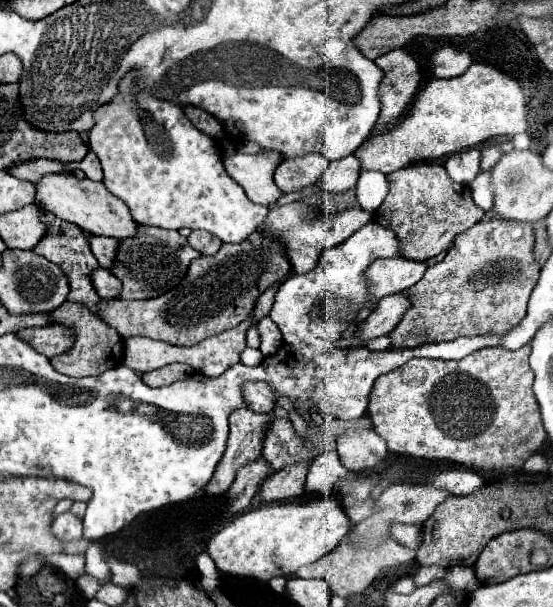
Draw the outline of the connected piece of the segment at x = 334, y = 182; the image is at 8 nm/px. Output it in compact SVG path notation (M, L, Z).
M345 156L341 160L329 162L325 174L321 176L323 188L331 194L345 192L349 188L355 188L359 174L361 174L361 162L355 156Z

